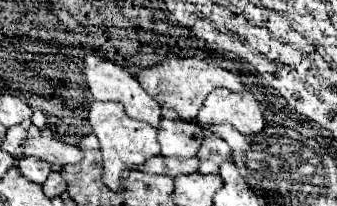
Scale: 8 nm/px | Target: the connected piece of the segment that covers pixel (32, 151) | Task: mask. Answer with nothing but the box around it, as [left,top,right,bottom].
[26,138,84,166]

